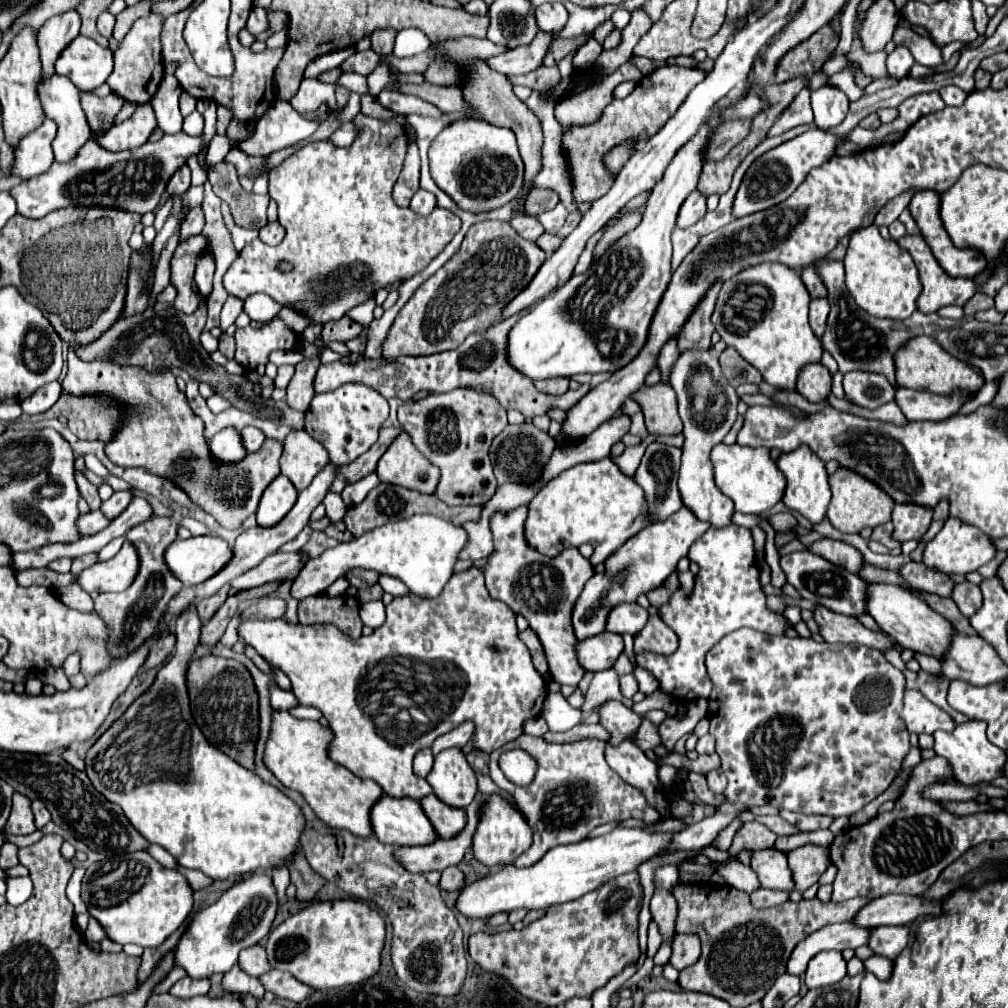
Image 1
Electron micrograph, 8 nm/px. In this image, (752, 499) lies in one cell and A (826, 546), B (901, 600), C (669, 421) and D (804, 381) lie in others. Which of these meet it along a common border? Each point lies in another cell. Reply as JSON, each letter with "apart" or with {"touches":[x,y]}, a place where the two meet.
{"A":"apart","B":"apart","C":"apart","D":"apart"}

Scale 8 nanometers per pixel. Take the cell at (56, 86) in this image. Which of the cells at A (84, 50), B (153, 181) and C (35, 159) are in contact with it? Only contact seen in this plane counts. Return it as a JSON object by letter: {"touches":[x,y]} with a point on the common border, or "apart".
{"A":{"touches":[69,80]},"B":{"touches":[75,153]},"C":{"touches":[54,134]}}

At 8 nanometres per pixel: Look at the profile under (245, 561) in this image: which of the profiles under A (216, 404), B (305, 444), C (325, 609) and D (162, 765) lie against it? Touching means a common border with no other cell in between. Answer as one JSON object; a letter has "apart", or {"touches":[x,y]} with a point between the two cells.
{"A":"apart","B":{"touches":[314,478]},"C":"apart","D":{"touches":[179,613]}}

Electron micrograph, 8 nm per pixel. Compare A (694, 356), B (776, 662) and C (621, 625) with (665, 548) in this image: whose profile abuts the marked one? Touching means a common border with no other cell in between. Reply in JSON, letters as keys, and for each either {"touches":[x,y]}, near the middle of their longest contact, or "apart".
{"A":{"touches":[697,516]},"B":"apart","C":{"touches":[614,606]}}

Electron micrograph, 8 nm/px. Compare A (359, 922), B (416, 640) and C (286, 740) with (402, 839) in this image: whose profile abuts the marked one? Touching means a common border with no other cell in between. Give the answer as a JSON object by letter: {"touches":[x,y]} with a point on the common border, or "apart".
{"A":"apart","B":{"touches":[400,797]},"C":{"touches":[369,814]}}

